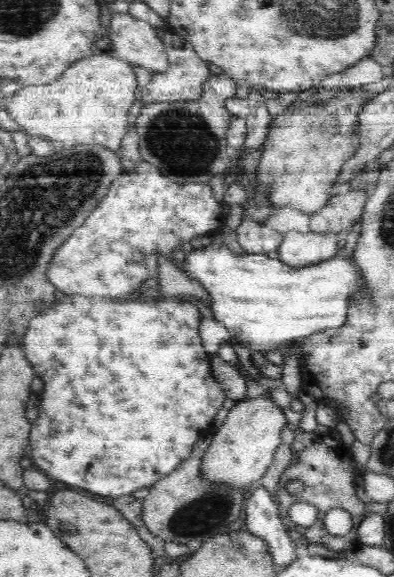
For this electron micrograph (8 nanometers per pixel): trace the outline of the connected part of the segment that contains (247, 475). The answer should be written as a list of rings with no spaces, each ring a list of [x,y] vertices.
[[[249,400],[239,402],[229,412],[227,422],[217,428],[213,434],[210,448],[207,449],[203,464],[203,473],[209,481],[229,483],[233,487],[245,487],[261,484],[267,468],[273,462],[276,448],[281,441],[281,430],[287,426],[281,408],[273,406],[269,400]]]

